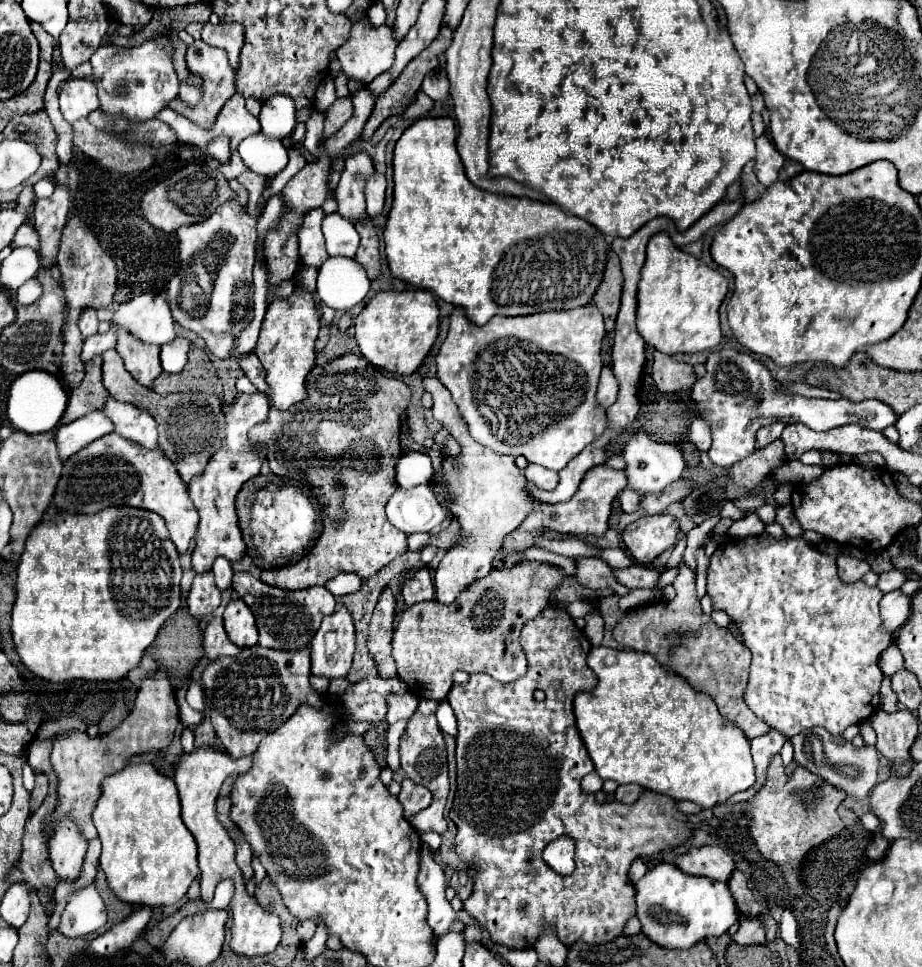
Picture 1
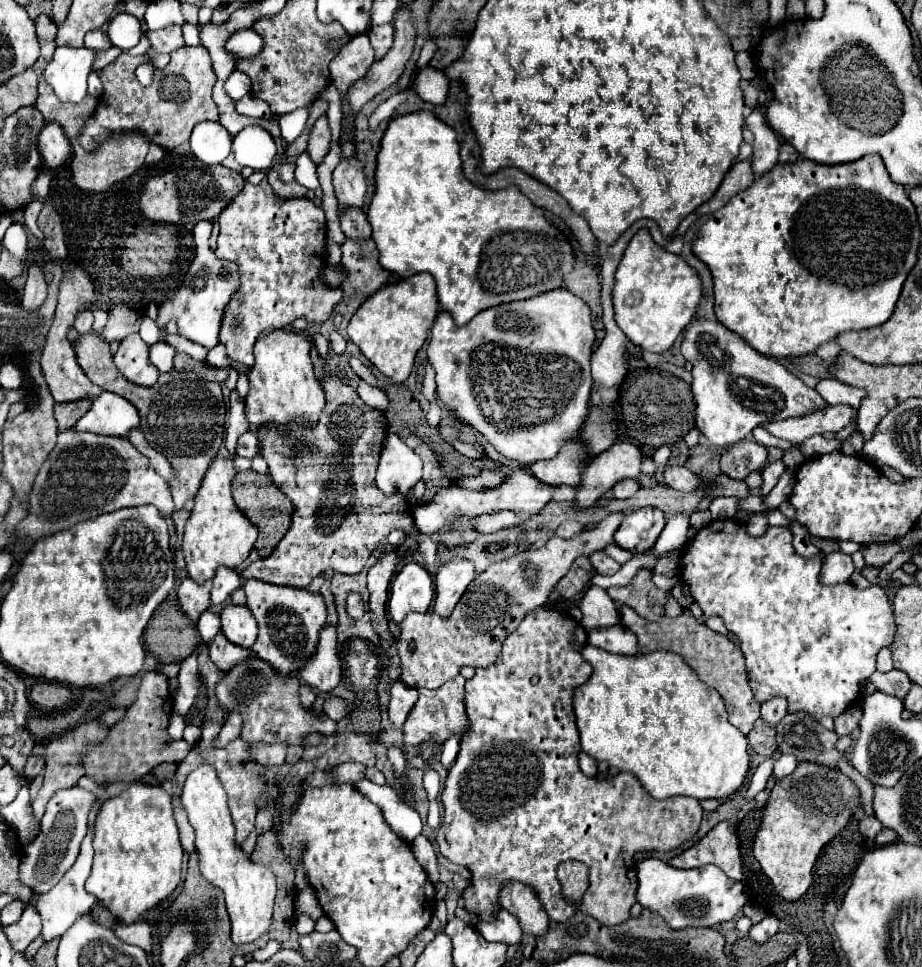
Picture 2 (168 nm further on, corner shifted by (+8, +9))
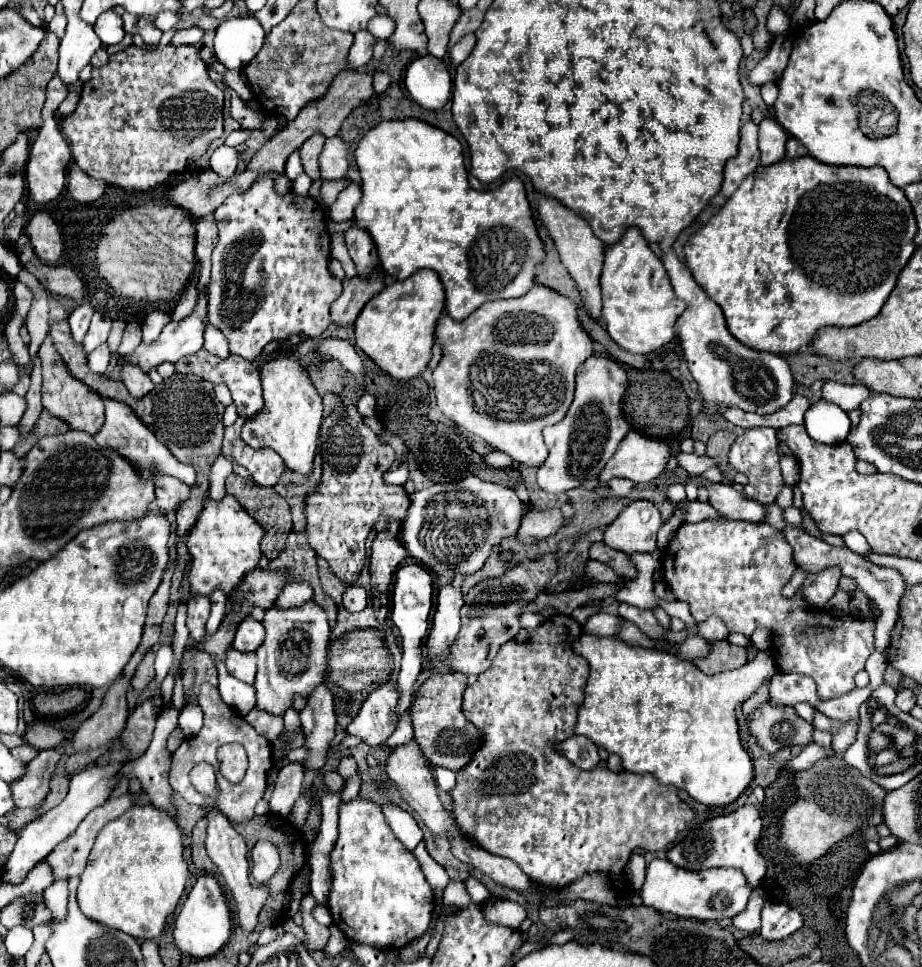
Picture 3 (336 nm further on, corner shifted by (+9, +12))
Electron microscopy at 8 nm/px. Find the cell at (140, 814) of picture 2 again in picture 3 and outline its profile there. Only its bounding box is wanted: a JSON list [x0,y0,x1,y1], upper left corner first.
[78,804,188,940]

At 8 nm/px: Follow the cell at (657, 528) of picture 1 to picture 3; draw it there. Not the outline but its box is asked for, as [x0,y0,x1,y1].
[604,500,662,554]

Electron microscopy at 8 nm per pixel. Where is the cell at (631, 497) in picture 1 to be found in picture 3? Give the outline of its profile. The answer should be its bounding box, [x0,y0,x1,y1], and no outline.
[608,478,634,496]

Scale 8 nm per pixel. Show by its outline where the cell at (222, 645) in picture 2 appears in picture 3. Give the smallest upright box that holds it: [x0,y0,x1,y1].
[226,648,256,684]

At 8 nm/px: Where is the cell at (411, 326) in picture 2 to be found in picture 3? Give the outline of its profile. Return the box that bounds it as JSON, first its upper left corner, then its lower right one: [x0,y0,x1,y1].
[354,270,444,380]

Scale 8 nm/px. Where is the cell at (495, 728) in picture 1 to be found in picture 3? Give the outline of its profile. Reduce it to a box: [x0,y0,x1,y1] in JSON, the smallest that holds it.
[450,614,696,900]

